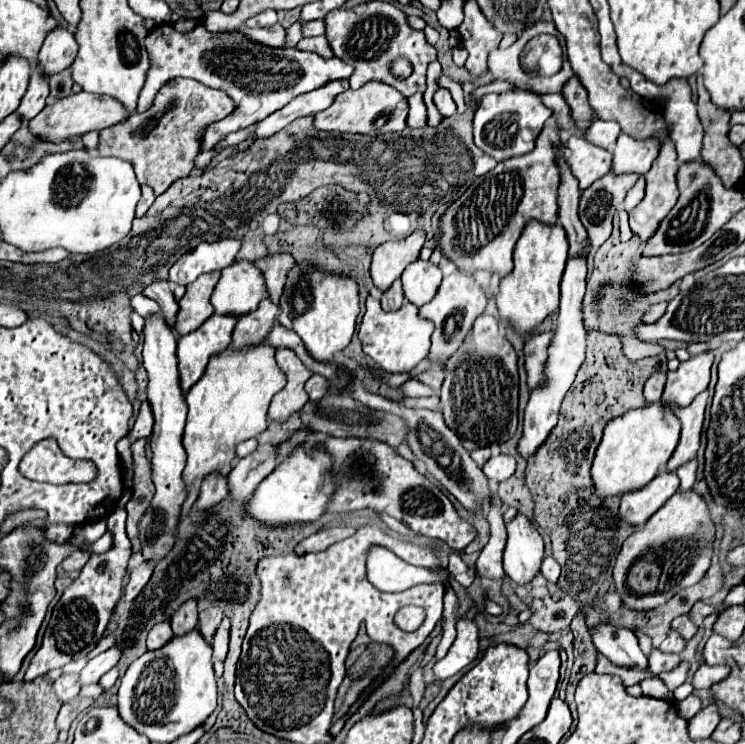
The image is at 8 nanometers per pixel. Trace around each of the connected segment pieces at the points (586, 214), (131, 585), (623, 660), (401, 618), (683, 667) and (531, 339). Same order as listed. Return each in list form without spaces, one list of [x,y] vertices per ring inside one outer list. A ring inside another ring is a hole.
[[[608,172],[580,196],[580,222],[588,230],[592,248],[600,248],[612,232],[612,214],[622,204],[626,192],[636,184],[636,174]]]
[[[142,562],[136,570],[130,572],[130,580],[126,584],[124,600],[134,600],[142,592],[142,588],[148,584],[148,580],[152,576],[152,570],[154,570],[154,566],[150,566],[150,562]]]
[[[600,624],[590,630],[594,648],[610,658],[618,666],[636,666],[646,668],[646,656],[638,646],[638,640],[632,630],[618,628],[612,624]]]
[[[404,606],[404,608],[400,608],[400,610],[396,612],[396,616],[394,616],[396,626],[398,626],[400,630],[404,630],[404,632],[414,632],[414,630],[422,624],[422,620],[424,619],[425,612],[418,606]]]
[[[680,662],[674,670],[670,672],[662,672],[662,674],[652,674],[648,668],[644,670],[644,680],[646,678],[660,678],[670,690],[676,690],[680,684],[684,684],[684,680],[688,678],[688,668],[690,664],[688,662]]]
[[[554,332],[530,334],[524,340],[524,356],[526,356],[526,374],[528,374],[528,390],[532,392],[544,380],[544,366],[548,360],[548,346],[554,338]]]

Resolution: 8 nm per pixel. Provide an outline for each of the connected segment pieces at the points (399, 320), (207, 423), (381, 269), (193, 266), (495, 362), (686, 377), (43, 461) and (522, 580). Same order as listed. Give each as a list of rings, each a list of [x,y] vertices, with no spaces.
[[[368,296],[366,300],[366,314],[360,324],[358,338],[362,342],[362,350],[386,372],[410,372],[416,368],[420,360],[424,360],[430,352],[430,336],[434,332],[434,324],[426,318],[418,316],[418,308],[410,302],[404,302],[394,312],[384,312],[380,308],[380,300],[374,296]]]
[[[268,340],[248,346],[246,350],[224,350],[210,358],[204,376],[188,390],[188,420],[184,430],[184,448],[188,462],[184,468],[186,484],[196,476],[210,472],[228,474],[232,470],[234,448],[238,442],[258,436],[268,428],[266,412],[272,396],[286,386],[286,374],[274,360],[276,348]]]
[[[416,230],[402,240],[390,240],[390,242],[380,244],[374,250],[372,268],[370,268],[374,286],[378,290],[386,292],[390,288],[390,284],[396,278],[400,278],[402,270],[418,258],[424,242],[426,242],[426,232]]]
[[[224,238],[214,244],[200,244],[192,252],[184,254],[172,268],[170,268],[170,282],[188,286],[200,274],[222,270],[230,266],[240,250],[242,242],[238,238]]]
[[[480,314],[462,346],[446,362],[446,378],[442,384],[442,414],[446,426],[458,434],[466,450],[508,442],[518,424],[518,366],[512,344],[500,330],[494,316]]]
[[[706,350],[698,356],[680,362],[676,372],[668,372],[666,390],[662,394],[662,402],[668,406],[688,406],[700,392],[708,388],[710,368],[714,362],[712,350]]]
[[[54,440],[38,442],[20,462],[20,474],[48,484],[68,484],[68,482],[90,482],[97,477],[98,470],[92,462],[74,462],[66,458]]]
[[[516,514],[506,528],[508,540],[504,548],[504,572],[516,584],[526,584],[540,572],[544,558],[542,536],[522,514]]]

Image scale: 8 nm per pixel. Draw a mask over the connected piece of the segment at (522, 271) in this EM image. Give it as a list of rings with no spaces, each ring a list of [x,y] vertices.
[[[530,220],[514,248],[514,268],[500,280],[496,292],[496,306],[500,318],[510,322],[520,334],[532,332],[546,316],[550,316],[560,302],[560,280],[566,266],[568,240],[562,224],[542,224]]]

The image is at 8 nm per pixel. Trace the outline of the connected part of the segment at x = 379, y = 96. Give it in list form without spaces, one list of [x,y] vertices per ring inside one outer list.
[[[368,82],[358,90],[346,90],[338,94],[334,104],[314,114],[314,128],[318,132],[352,132],[366,136],[380,136],[388,132],[402,132],[406,128],[408,100],[392,86],[382,82]]]

